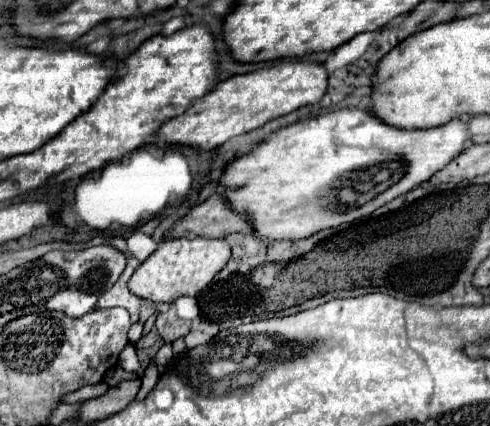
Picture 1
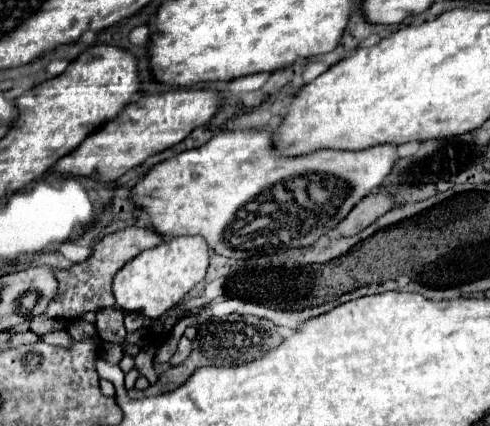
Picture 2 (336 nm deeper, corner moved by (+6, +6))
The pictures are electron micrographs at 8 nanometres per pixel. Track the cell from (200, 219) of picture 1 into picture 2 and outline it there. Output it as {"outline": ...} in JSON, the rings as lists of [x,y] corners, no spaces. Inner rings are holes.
{"outline":[[[129,226],[129,228],[119,230],[115,234],[107,234],[105,238],[101,238],[93,246],[93,254],[85,262],[73,264],[69,270],[57,270],[55,272],[59,288],[57,288],[55,298],[51,300],[51,304],[47,306],[47,310],[41,316],[43,318],[73,320],[73,318],[83,316],[85,312],[97,312],[97,310],[113,306],[115,304],[115,298],[111,292],[113,276],[123,268],[123,264],[133,260],[139,252],[155,248],[163,240],[167,240],[167,238],[159,236],[157,232],[153,232],[151,228],[145,228],[145,226]]]}

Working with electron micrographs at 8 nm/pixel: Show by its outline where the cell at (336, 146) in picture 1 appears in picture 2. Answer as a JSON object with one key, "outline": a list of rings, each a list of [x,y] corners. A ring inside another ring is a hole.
{"outline":[[[235,130],[235,132],[221,132],[215,134],[209,142],[205,142],[199,148],[193,150],[185,150],[169,160],[163,160],[159,164],[155,164],[143,180],[139,180],[133,190],[131,190],[131,202],[143,210],[145,214],[149,214],[149,224],[157,234],[161,236],[201,236],[205,238],[209,250],[213,250],[219,256],[225,258],[235,258],[235,260],[247,260],[247,258],[259,258],[259,256],[269,256],[269,254],[279,254],[291,248],[301,248],[301,246],[309,246],[313,244],[319,236],[325,236],[329,230],[333,230],[347,214],[349,210],[367,194],[371,194],[373,190],[379,188],[379,184],[385,180],[385,176],[389,174],[389,170],[393,168],[393,162],[397,162],[397,154],[395,154],[395,146],[391,144],[379,144],[367,150],[359,150],[359,152],[343,152],[343,150],[317,150],[313,154],[307,156],[297,156],[297,158],[281,158],[277,156],[277,152],[273,150],[273,134],[265,132],[265,130]]]}

